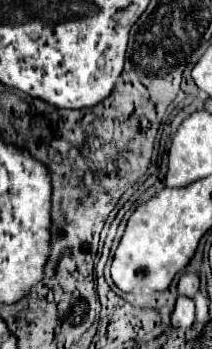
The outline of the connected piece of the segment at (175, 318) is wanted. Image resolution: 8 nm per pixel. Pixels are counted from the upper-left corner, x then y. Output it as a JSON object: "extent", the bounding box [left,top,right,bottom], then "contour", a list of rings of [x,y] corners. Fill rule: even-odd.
{"extent":[171,297,195,329],"contour":[[[179,297],[175,303],[175,311],[171,315],[171,323],[177,329],[189,329],[195,321],[195,303],[189,297]]]}

